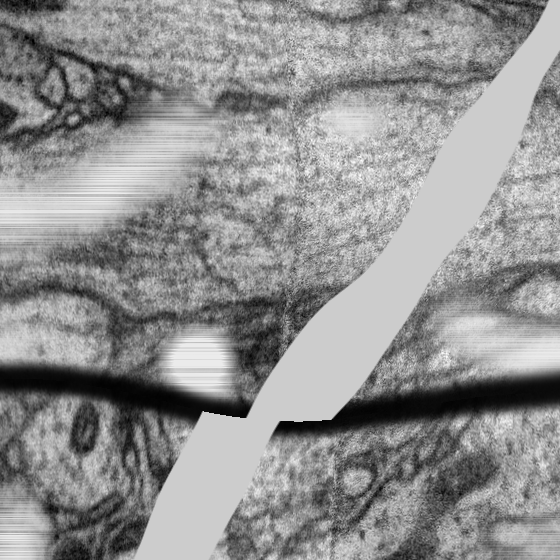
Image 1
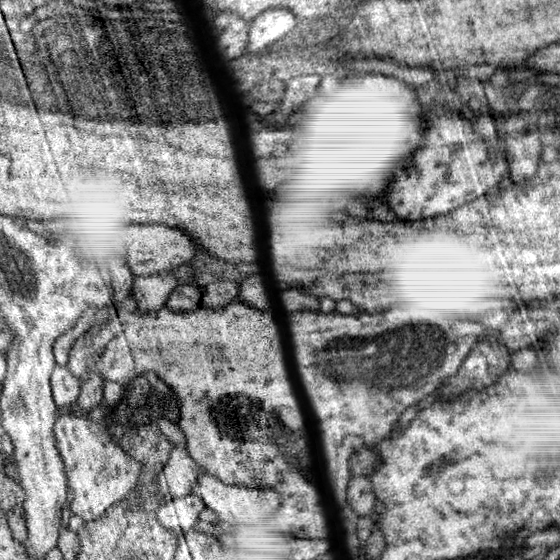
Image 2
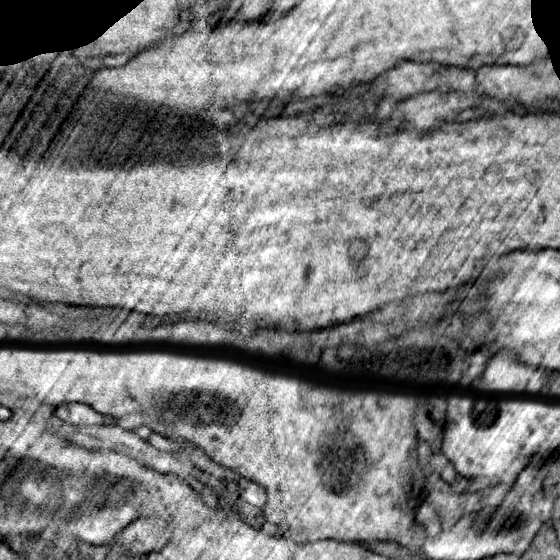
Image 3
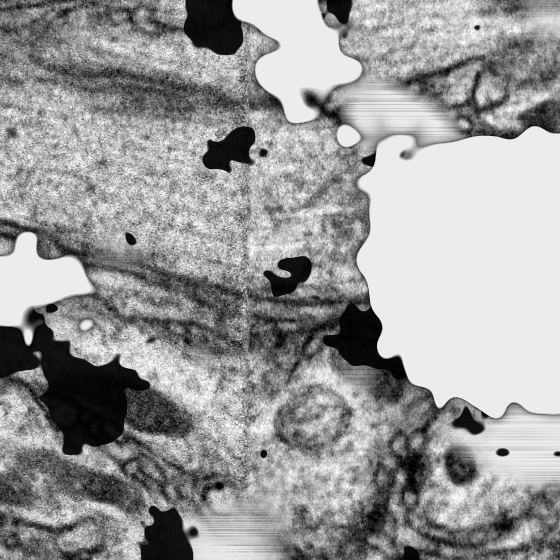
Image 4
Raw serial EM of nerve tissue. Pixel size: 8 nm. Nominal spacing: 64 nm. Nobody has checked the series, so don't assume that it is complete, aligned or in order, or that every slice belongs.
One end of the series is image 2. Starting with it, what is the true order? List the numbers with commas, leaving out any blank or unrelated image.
2, 3, 4, 1

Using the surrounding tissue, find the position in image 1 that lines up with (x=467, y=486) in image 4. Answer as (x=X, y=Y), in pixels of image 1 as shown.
(x=80, y=456)

